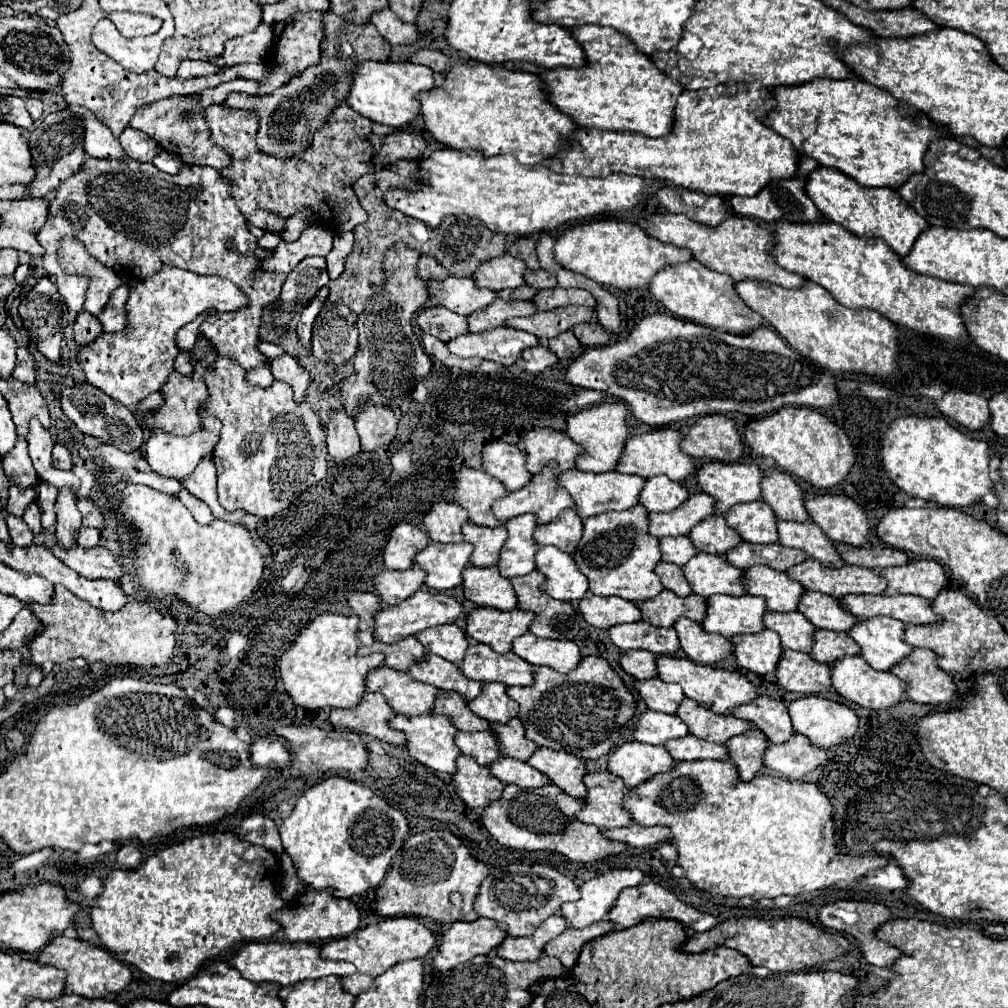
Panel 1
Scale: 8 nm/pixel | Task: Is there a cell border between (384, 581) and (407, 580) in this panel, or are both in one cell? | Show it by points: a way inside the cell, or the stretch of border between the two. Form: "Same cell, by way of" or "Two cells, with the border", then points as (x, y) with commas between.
Same cell, by way of (395, 576)

